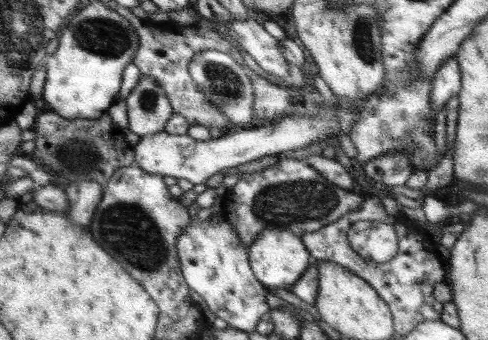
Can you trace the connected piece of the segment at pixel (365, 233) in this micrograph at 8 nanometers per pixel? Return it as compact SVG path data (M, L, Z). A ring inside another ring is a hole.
M357 222L348 233L352 249L370 263L385 264L397 253L397 237L389 237L390 226Z

